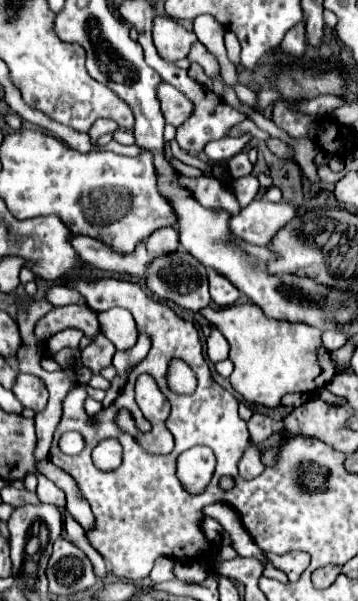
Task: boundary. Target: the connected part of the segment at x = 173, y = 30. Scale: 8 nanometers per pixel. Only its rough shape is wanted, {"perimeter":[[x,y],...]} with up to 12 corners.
{"perimeter":[[171,16],[153,18],[153,42],[169,62],[197,40]]}

